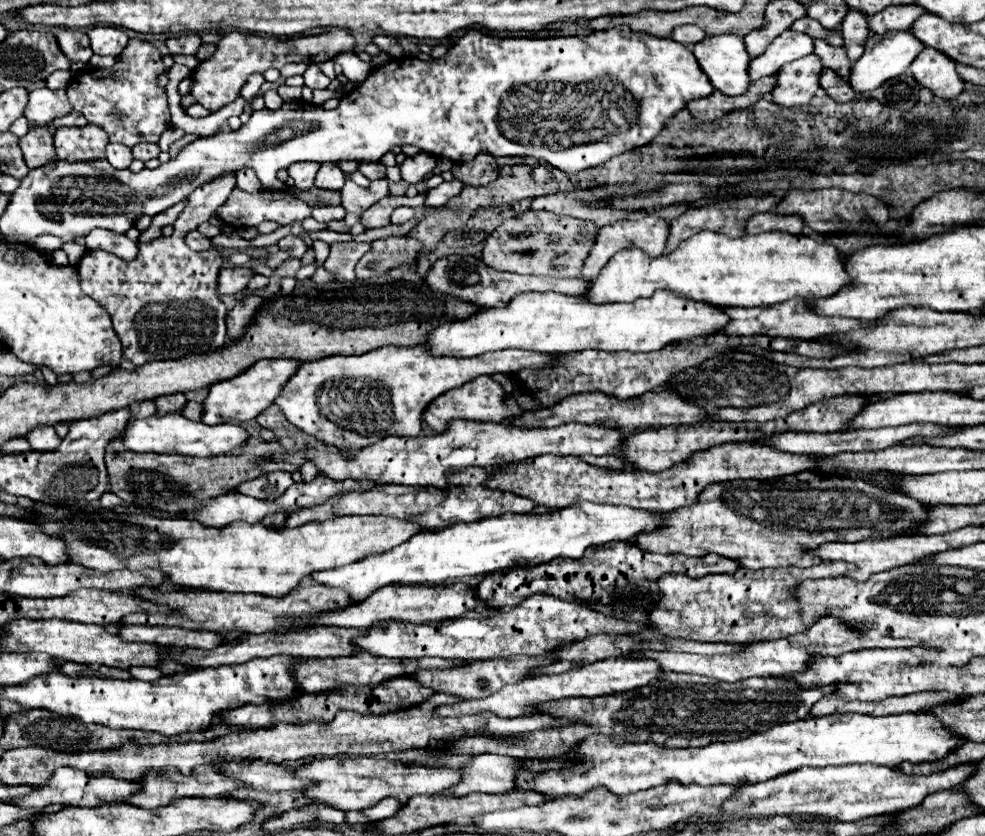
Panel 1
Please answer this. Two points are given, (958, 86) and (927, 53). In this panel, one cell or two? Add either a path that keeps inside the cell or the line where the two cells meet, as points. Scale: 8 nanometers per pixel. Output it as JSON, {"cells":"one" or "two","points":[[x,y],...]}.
{"cells":"one","points":[[929,67]]}

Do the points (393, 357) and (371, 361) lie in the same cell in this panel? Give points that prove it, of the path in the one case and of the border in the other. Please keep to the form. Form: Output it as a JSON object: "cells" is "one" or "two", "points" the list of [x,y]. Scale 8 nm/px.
{"cells":"one","points":[[382,364]]}

